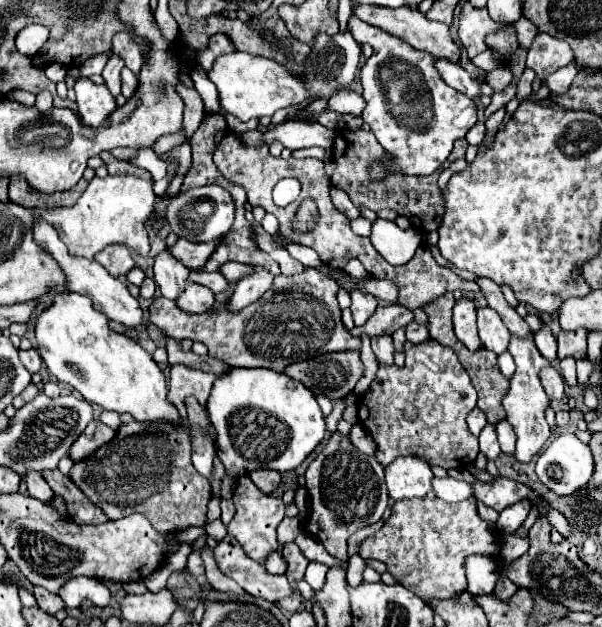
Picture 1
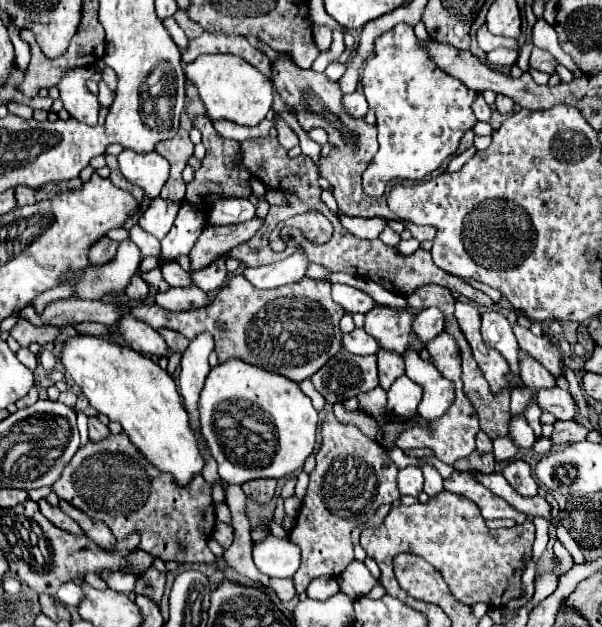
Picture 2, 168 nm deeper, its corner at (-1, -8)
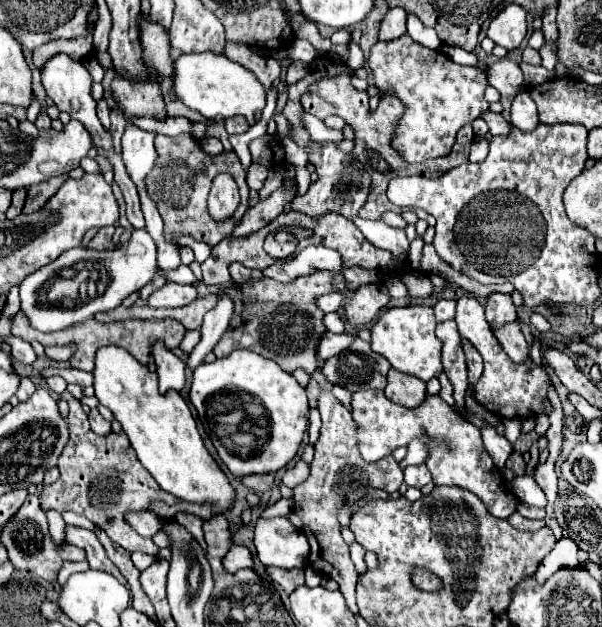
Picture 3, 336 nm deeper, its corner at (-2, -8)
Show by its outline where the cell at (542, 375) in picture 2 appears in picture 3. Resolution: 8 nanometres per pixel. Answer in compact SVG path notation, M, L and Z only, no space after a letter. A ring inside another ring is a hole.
M508 322L506 326L494 328L494 336L498 338L498 342L502 344L504 352L514 360L514 362L522 362L524 358L528 358L528 346L526 340L520 332L520 324L518 322Z

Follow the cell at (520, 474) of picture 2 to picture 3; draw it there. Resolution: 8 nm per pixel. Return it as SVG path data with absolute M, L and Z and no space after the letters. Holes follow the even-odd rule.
M512 452L512 454L510 454L510 458L506 460L506 468L514 470L518 476L522 476L522 474L524 474L524 466L526 466L526 462L524 462L524 458L522 458L522 454L520 454L520 452Z

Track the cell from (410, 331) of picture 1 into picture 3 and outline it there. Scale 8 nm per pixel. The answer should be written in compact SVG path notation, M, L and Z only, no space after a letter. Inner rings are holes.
M438 300L434 306L434 312L436 312L438 322L452 320L454 312L456 312L456 300Z

